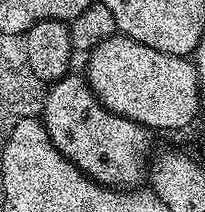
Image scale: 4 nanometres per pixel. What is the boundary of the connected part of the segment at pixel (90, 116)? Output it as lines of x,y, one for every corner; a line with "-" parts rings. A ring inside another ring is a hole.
80,74
77,75
64,75
43,95
39,118
55,149
59,149
59,153
63,153
63,157
67,157
67,161
76,165
85,176
102,183
104,187
140,188
147,179
154,136
148,127
108,111
95,97
88,82

